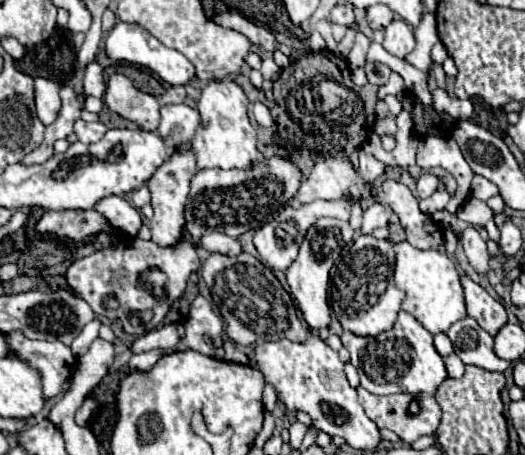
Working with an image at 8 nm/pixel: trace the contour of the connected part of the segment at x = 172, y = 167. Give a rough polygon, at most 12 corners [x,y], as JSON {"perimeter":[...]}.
{"perimeter":[[192,148],[176,150],[146,182],[152,242],[176,246],[198,172]]}

